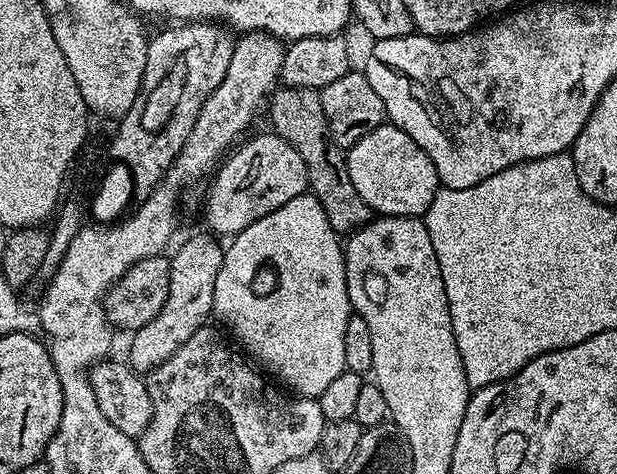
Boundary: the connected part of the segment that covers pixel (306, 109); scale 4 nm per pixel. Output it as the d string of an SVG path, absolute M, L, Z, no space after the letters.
M281 85L272 90L266 102L267 108L268 118L272 121L271 129L282 140L290 143L298 156L302 156L308 173L308 190L322 204L326 220L330 220L330 228L334 228L341 236L347 236L372 221L373 210L368 207L366 200L362 200L362 196L358 196L358 191L350 181L345 151L330 136L319 93L310 88Z

